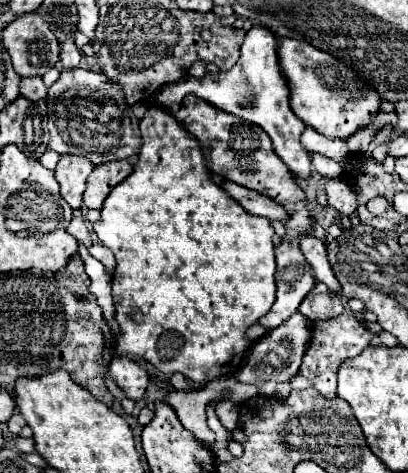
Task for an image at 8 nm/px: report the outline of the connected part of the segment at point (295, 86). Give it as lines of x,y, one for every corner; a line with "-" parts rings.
279,38
279,66
289,86
291,110
307,124
329,138
349,138
367,126
371,116
379,112
381,98
367,82
363,82
349,66
325,54
311,44
293,38

